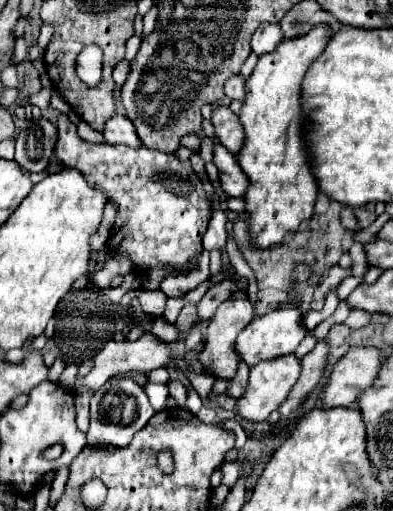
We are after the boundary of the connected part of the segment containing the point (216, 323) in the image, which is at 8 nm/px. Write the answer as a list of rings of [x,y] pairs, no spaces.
[[[235,292],[229,300],[225,300],[215,316],[211,318],[209,322],[209,328],[207,328],[207,334],[203,338],[205,346],[199,354],[199,362],[203,364],[203,368],[207,372],[211,372],[215,378],[221,378],[221,380],[231,380],[231,376],[235,376],[235,370],[239,366],[239,358],[235,356],[233,352],[233,344],[235,344],[235,336],[253,320],[255,316],[255,310],[253,310],[253,304],[249,300],[249,296],[245,292]]]

